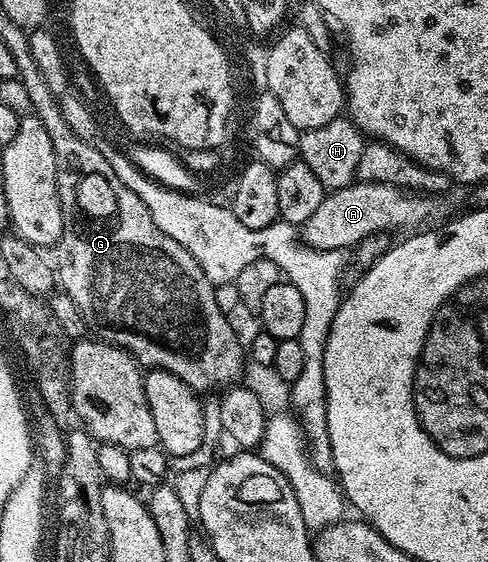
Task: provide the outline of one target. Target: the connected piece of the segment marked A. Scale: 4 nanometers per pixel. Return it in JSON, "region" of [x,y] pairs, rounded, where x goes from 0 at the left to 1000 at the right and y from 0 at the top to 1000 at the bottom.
{"region":[[[730,324],[664,347],[658,367],[650,367],[650,381],[617,400],[617,425],[650,445],[719,445],[775,413],[799,415],[801,406],[850,409],[873,400],[867,399],[873,391],[906,393],[934,375],[939,363],[932,345],[877,345],[773,324]]]}

